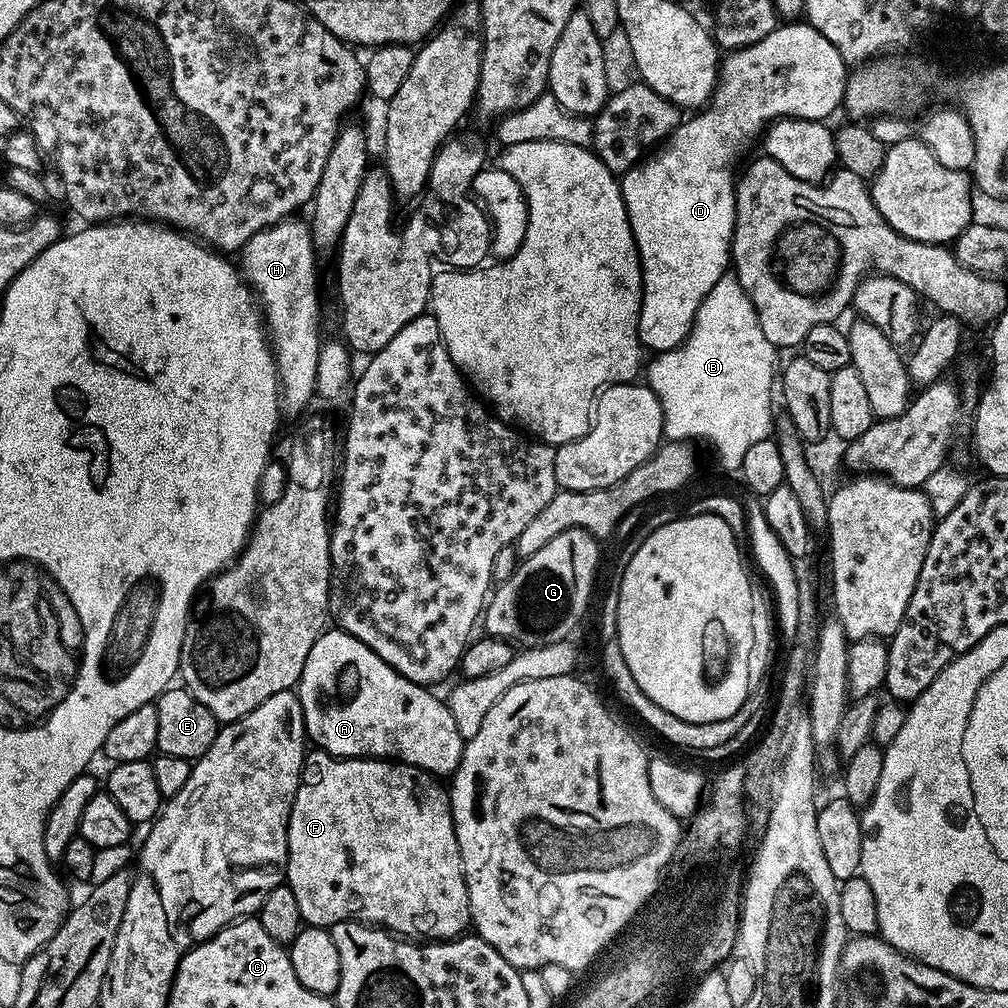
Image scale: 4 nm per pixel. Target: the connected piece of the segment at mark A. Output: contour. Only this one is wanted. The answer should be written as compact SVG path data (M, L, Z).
M325 630L320 633L320 637L314 642L314 646L310 646L310 654L306 654L306 666L302 666L302 674L300 675L300 683L298 685L298 695L302 702L302 710L304 711L304 731L307 739L312 740L317 749L326 751L332 756L342 756L345 758L391 758L406 764L413 764L415 768L421 768L423 772L431 774L433 777L444 778L451 777L455 772L458 762L464 753L464 745L466 741L462 738L462 734L458 734L458 726L454 726L454 714L450 714L447 703L443 699L440 700L435 696L435 691L429 690L425 685L416 684L412 680L407 680L400 672L396 672L382 658L378 658L378 654L374 654L374 650L370 650L370 646L366 646L358 638L354 638L343 630Z

